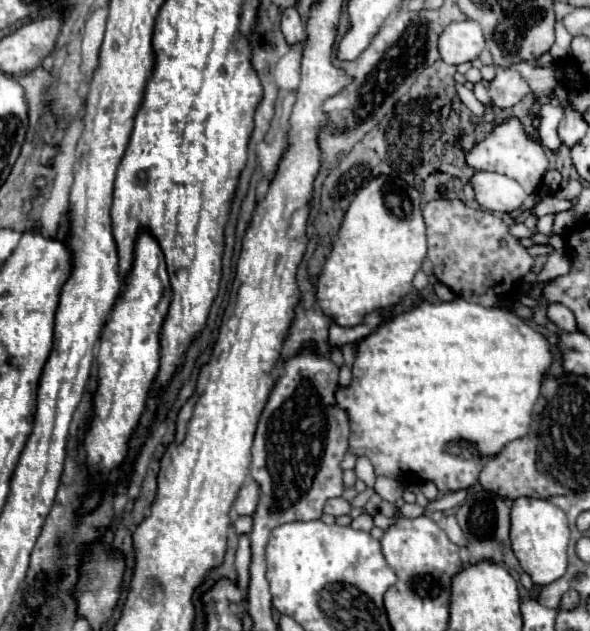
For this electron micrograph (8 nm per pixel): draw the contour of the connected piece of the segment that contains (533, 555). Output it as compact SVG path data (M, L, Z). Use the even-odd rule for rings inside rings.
M520 497L512 505L512 551L520 561L520 567L530 575L534 585L548 585L566 573L566 547L570 539L568 521L562 509L546 499Z

